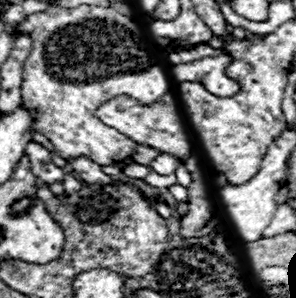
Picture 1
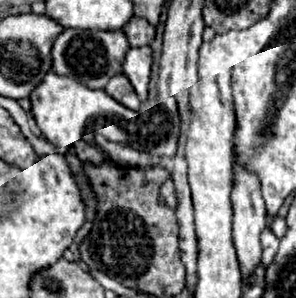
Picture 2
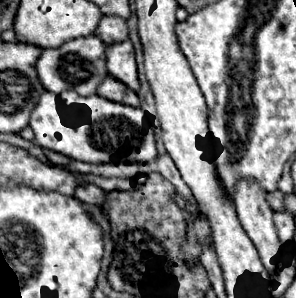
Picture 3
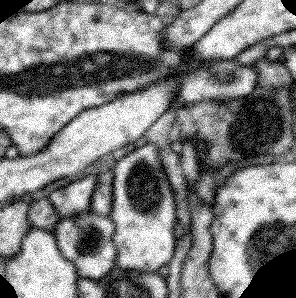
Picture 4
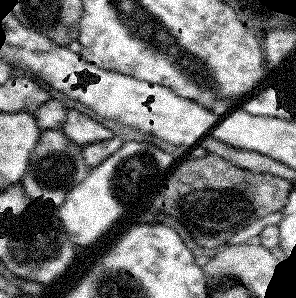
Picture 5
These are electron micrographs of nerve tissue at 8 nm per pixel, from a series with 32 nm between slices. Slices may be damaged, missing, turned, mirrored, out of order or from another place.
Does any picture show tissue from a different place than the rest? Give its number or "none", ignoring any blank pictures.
1

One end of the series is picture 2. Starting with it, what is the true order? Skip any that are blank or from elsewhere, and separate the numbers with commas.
2, 5, 3, 4

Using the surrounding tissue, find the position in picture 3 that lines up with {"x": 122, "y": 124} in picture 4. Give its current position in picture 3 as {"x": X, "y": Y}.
{"x": 178, "y": 130}

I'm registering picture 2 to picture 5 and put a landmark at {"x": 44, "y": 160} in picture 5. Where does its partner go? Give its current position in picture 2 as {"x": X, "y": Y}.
{"x": 92, "y": 44}

